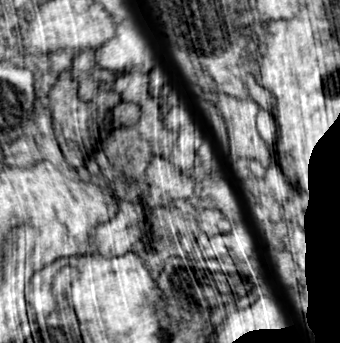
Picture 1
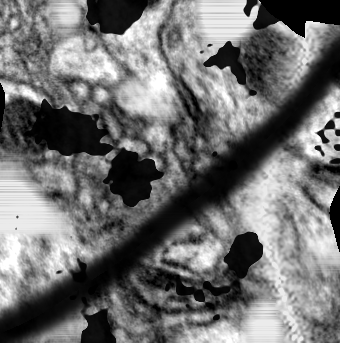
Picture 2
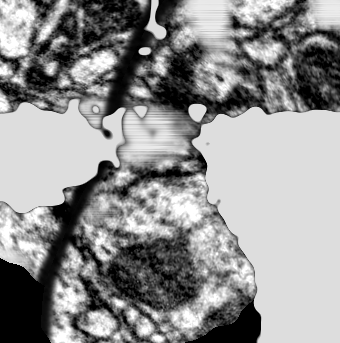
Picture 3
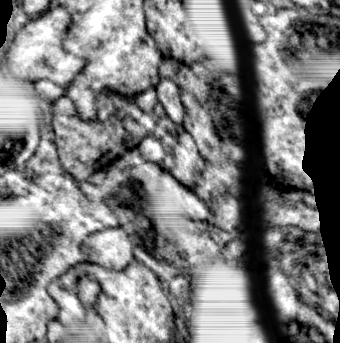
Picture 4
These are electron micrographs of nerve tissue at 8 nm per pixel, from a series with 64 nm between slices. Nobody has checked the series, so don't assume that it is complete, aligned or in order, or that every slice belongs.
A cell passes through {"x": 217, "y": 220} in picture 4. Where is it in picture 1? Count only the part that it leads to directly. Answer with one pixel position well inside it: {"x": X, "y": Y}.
{"x": 219, "y": 194}

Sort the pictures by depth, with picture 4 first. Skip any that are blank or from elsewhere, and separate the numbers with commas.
4, 1, 2, 3

